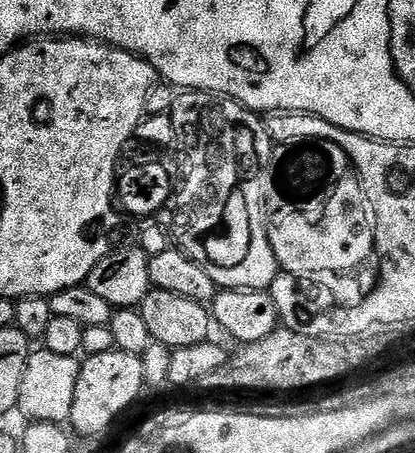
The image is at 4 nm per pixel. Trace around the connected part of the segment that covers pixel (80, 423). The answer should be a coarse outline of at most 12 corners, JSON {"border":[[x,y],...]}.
{"border":[[142,356],[82,363],[69,426],[107,434],[144,391]]}

